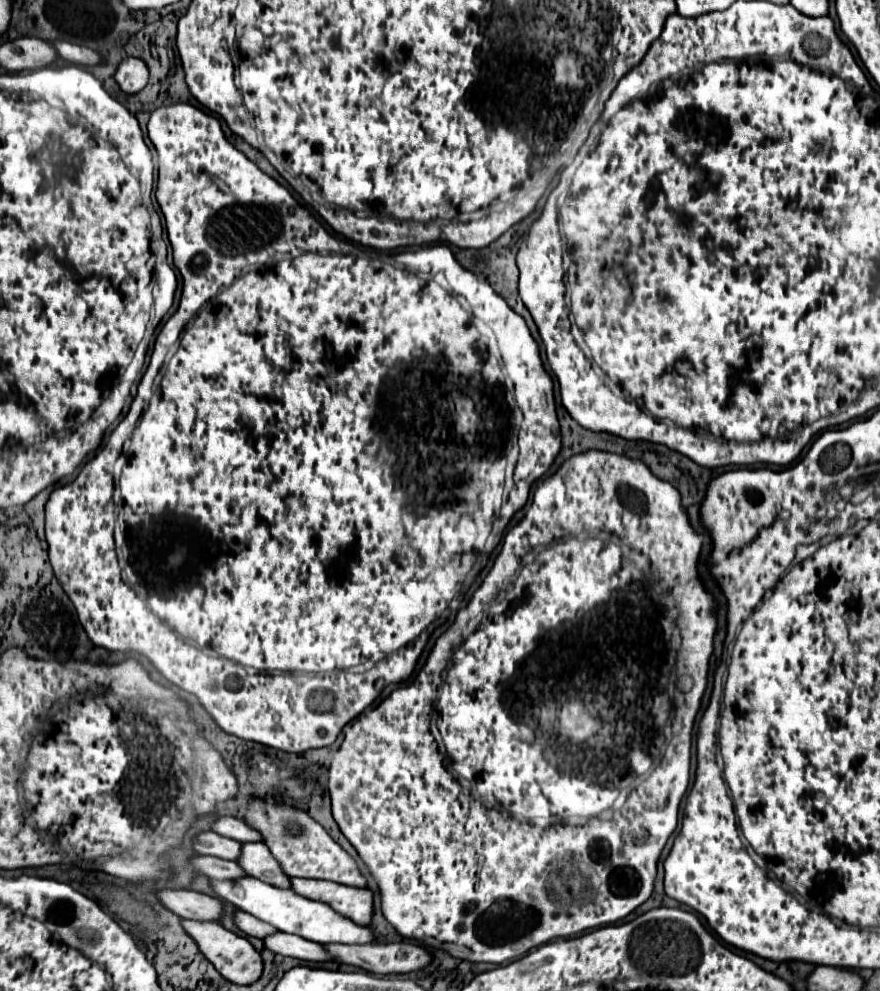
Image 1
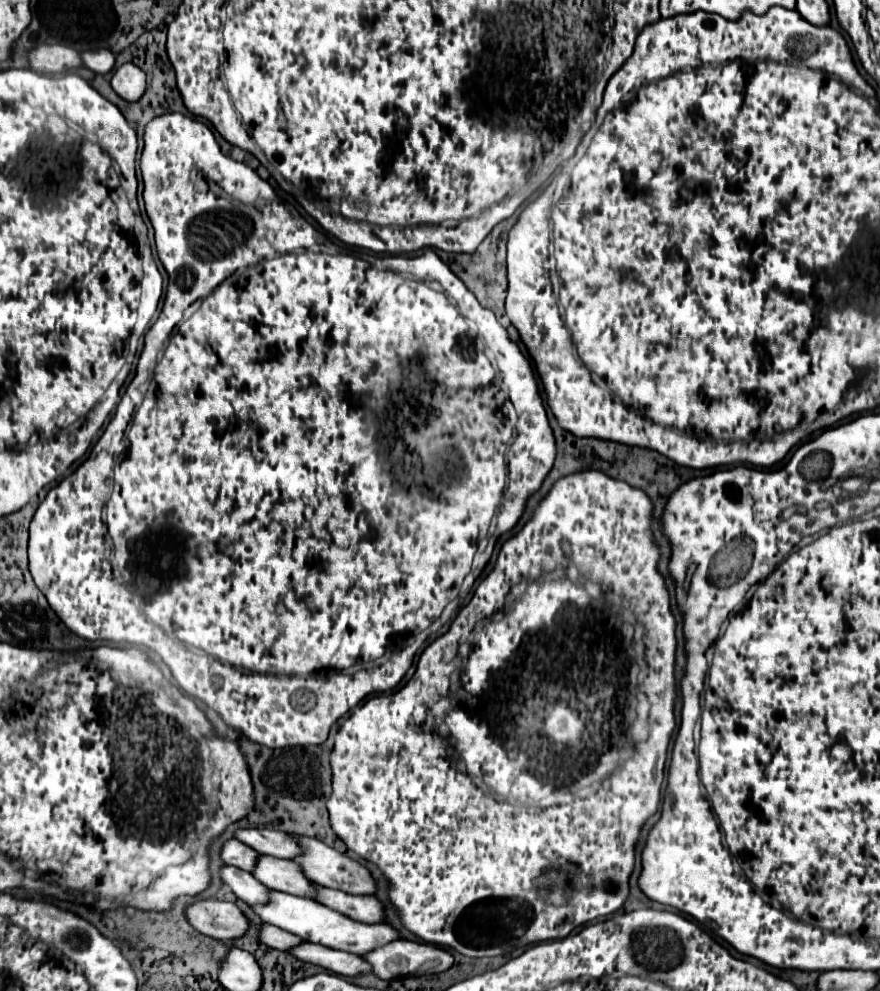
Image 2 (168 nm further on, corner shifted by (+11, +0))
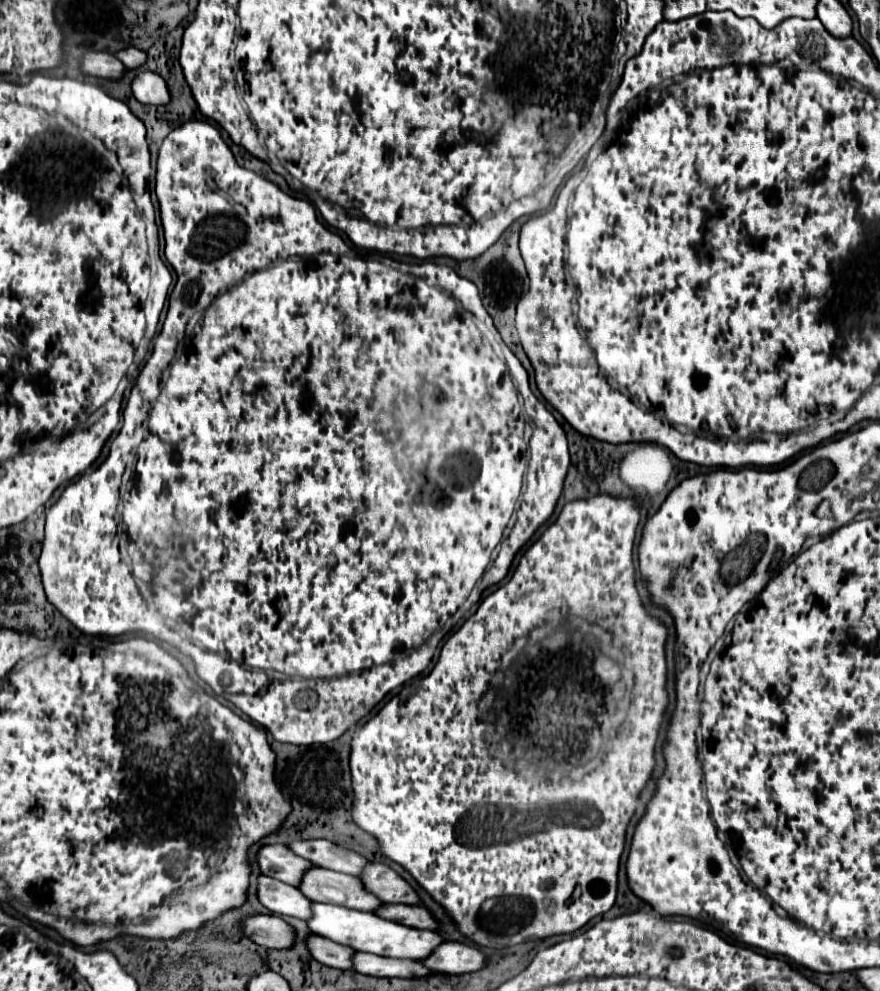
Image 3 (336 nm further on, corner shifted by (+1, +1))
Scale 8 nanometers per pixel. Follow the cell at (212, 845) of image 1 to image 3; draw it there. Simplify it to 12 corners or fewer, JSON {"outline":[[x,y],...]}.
{"outline":[[286,845],[258,851],[264,875],[300,887],[312,863]]}

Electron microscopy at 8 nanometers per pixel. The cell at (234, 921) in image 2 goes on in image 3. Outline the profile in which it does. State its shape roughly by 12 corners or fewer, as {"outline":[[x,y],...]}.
{"outline":[[282,917],[244,919],[244,933],[266,949],[290,949],[296,931]]}

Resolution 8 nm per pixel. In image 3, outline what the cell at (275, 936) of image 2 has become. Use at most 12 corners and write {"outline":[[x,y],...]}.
{"outline":[[320,935],[308,939],[316,961],[334,969],[352,969],[352,947]]}

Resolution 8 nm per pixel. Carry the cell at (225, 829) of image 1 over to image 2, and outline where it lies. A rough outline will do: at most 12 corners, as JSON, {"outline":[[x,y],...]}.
{"outline":[[238,828],[234,838],[260,854],[294,858],[300,850],[284,832]]}

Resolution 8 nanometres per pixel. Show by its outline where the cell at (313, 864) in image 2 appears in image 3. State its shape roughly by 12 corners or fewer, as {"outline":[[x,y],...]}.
{"outline":[[384,863],[360,879],[384,903],[420,905],[420,897]]}

